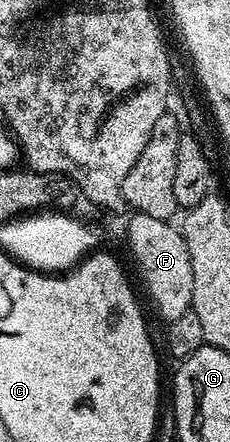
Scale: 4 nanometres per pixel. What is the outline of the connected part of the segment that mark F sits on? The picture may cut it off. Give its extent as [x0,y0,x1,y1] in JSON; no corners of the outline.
[127,212,193,322]

